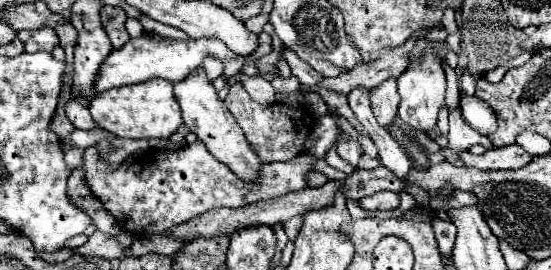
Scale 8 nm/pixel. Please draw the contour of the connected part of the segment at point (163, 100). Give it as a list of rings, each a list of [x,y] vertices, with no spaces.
[[[152,78],[140,84],[110,88],[106,92],[98,92],[90,102],[92,118],[110,134],[142,140],[142,138],[170,138],[178,126],[182,124],[182,112],[174,98],[172,82]]]

